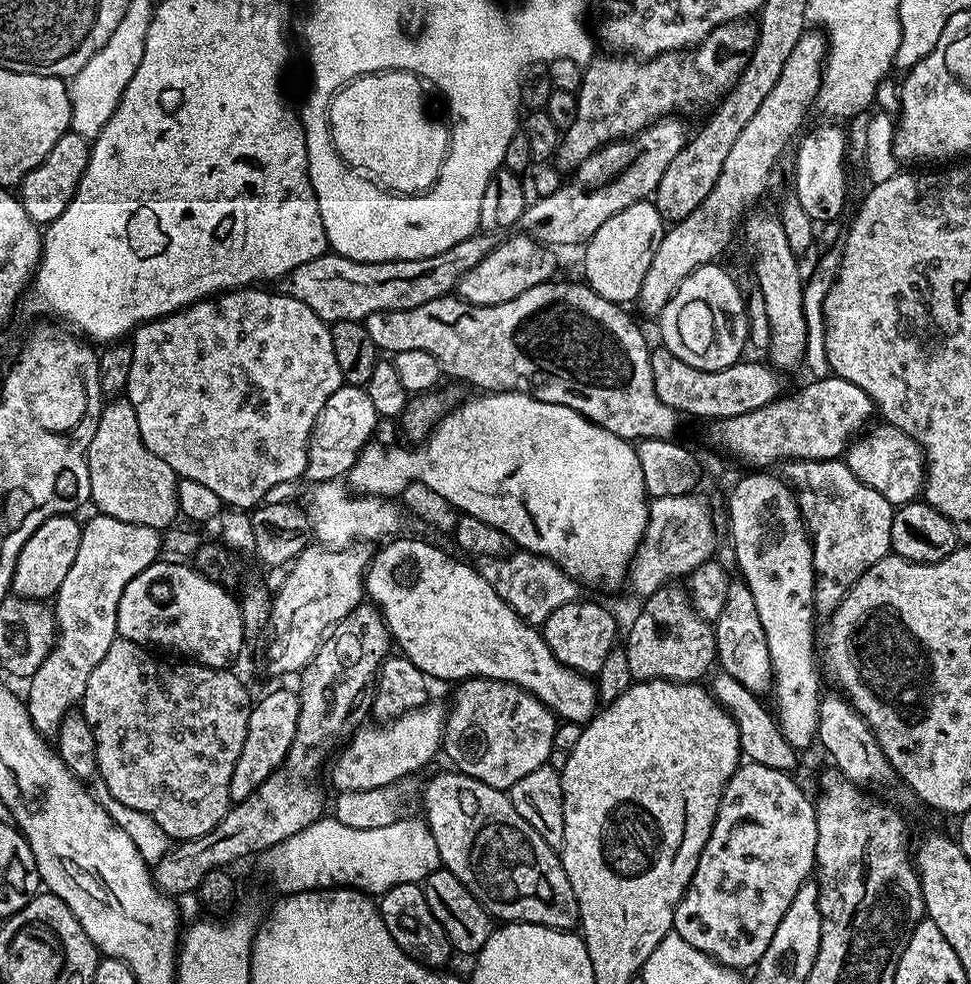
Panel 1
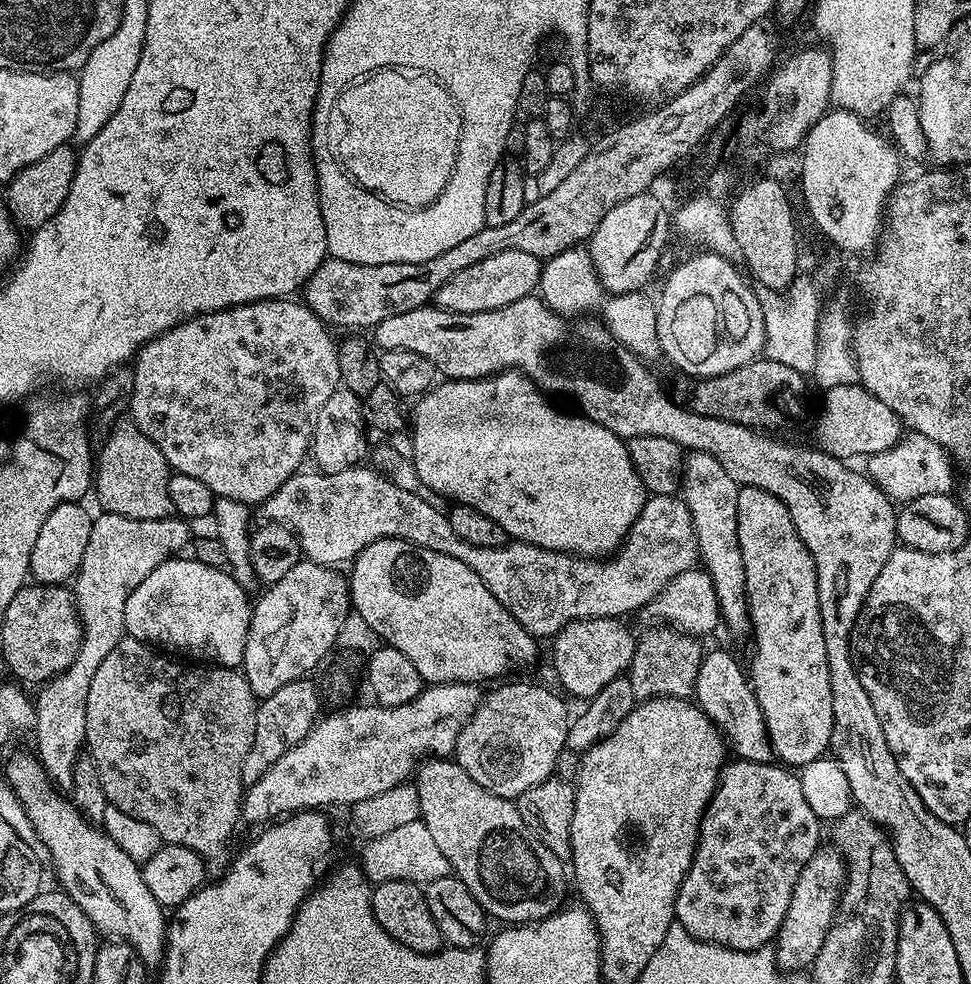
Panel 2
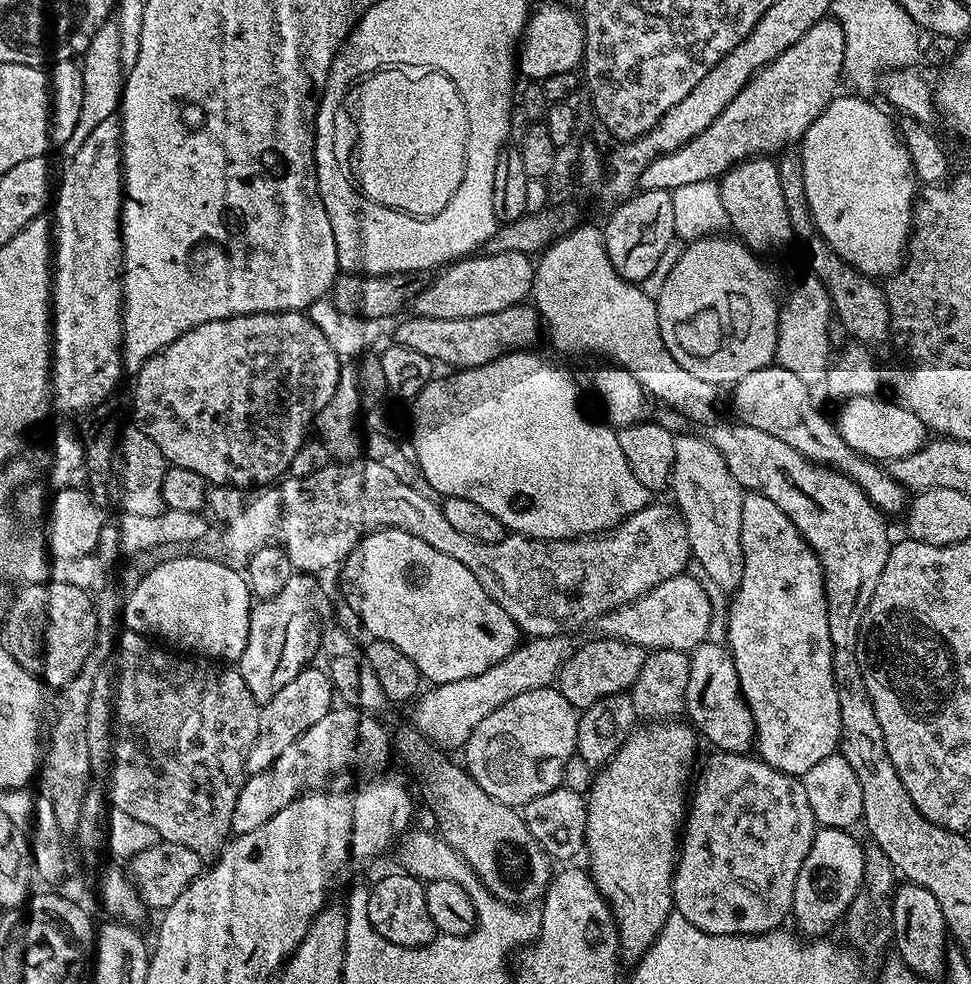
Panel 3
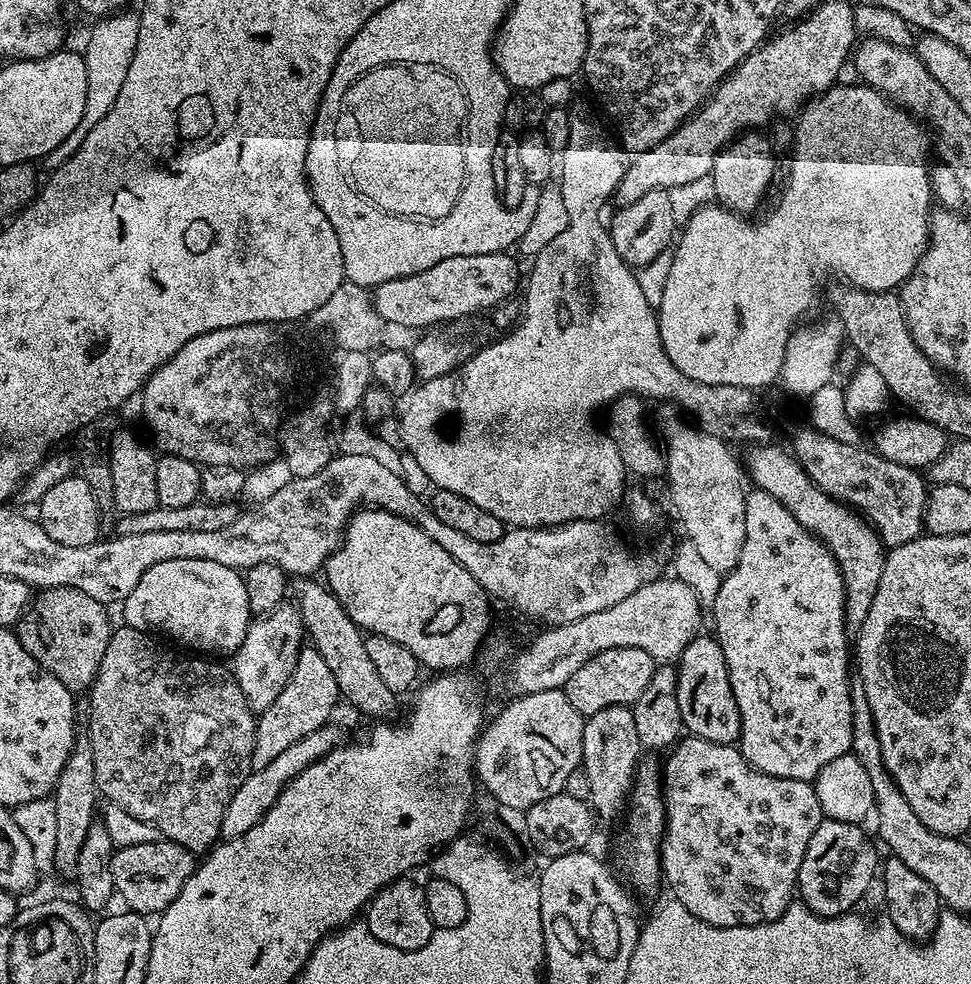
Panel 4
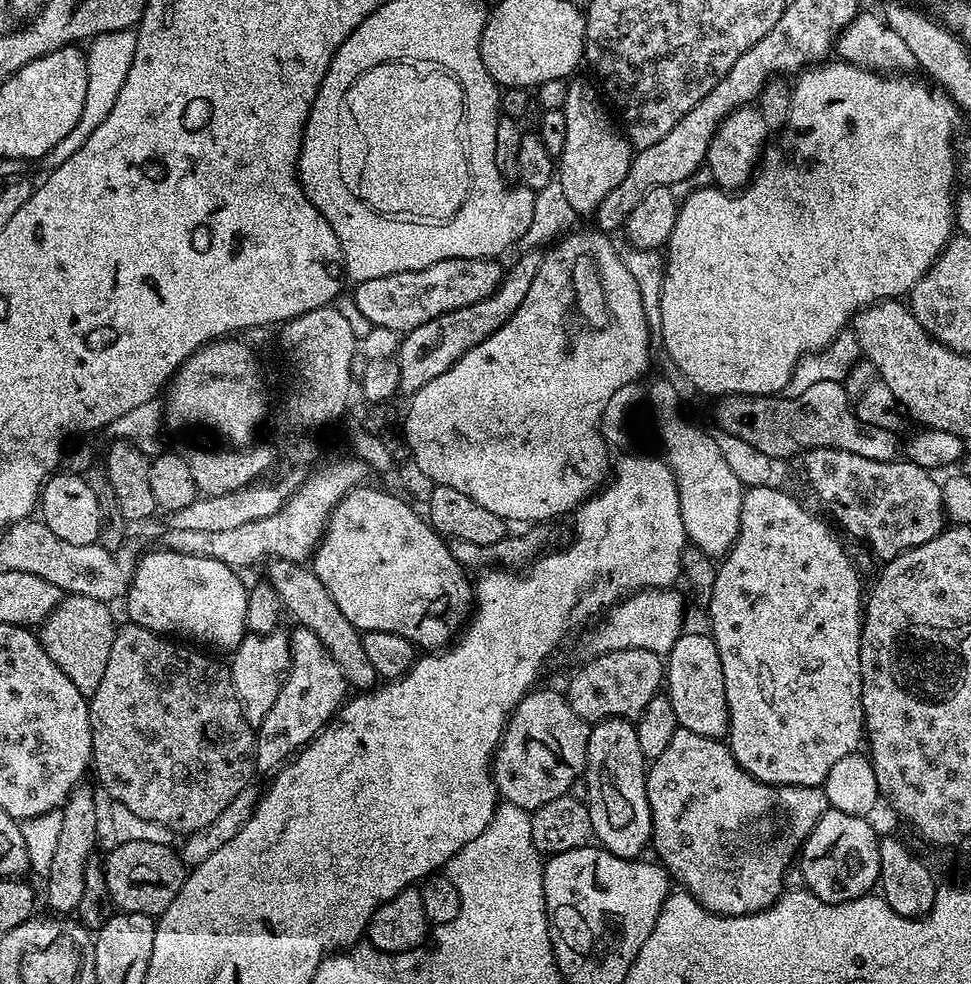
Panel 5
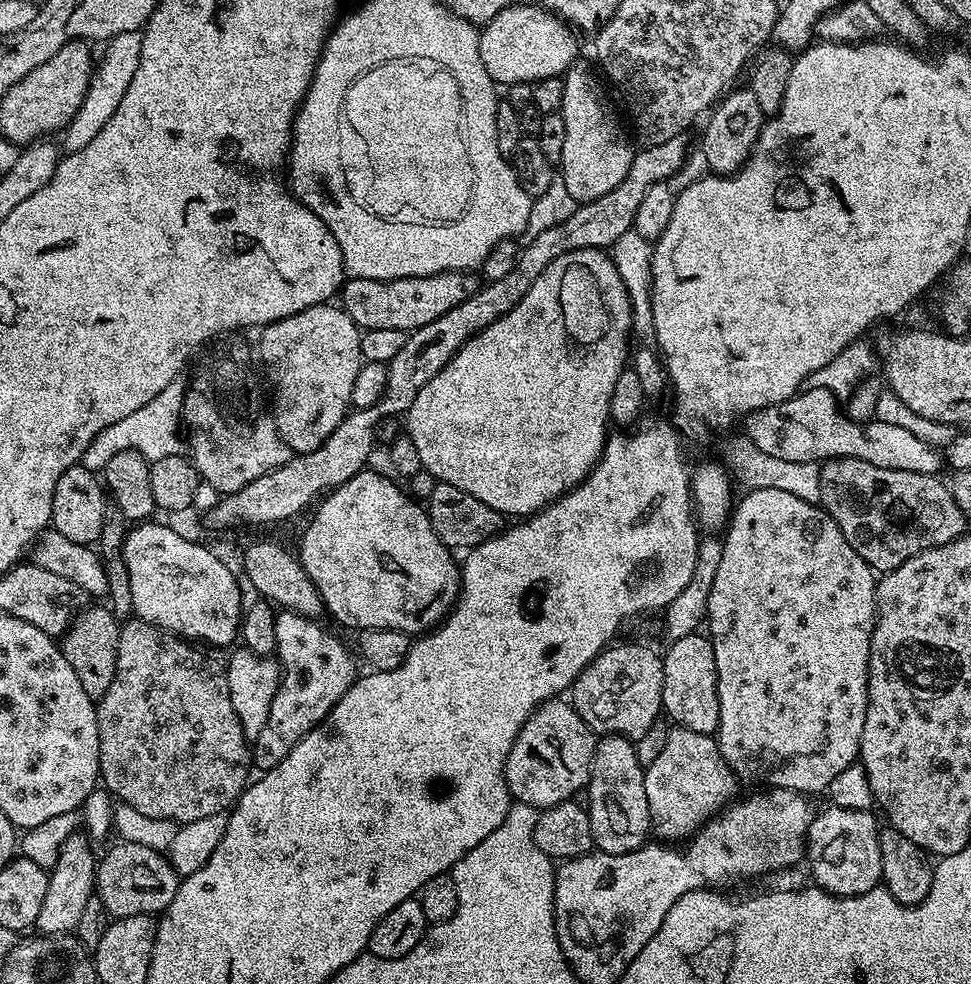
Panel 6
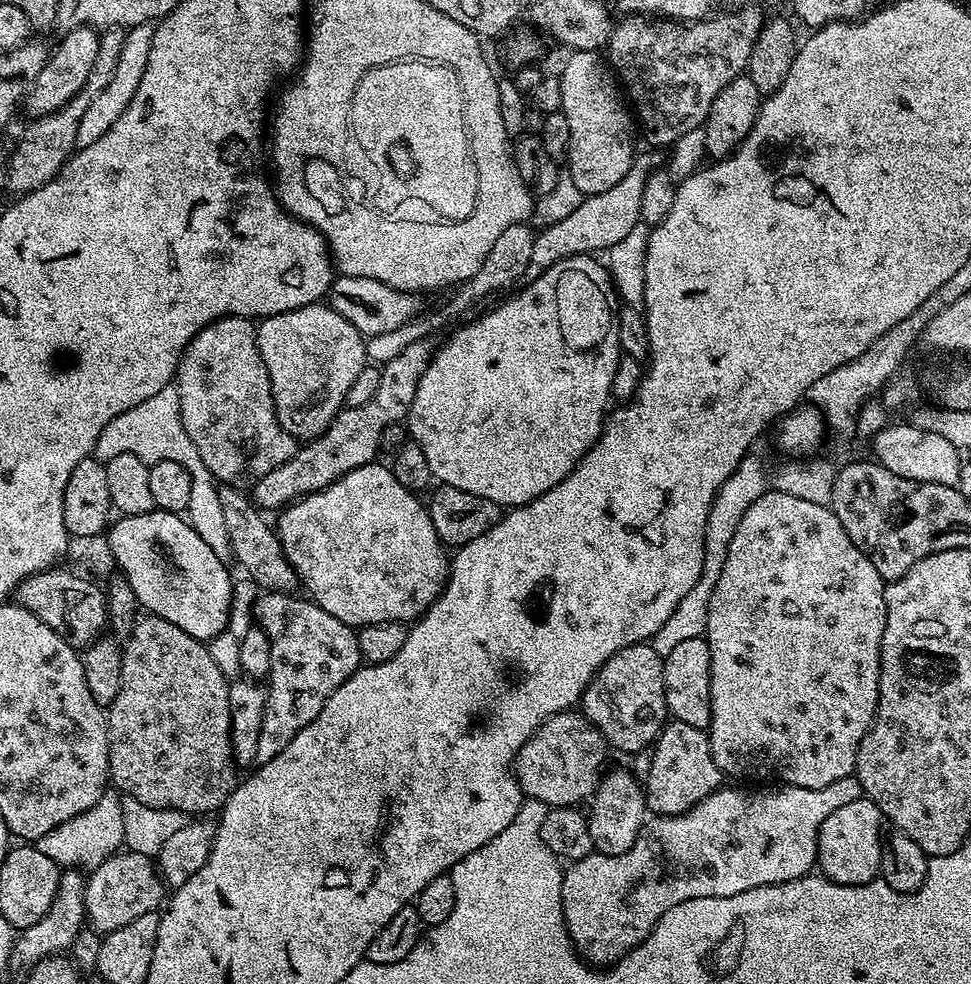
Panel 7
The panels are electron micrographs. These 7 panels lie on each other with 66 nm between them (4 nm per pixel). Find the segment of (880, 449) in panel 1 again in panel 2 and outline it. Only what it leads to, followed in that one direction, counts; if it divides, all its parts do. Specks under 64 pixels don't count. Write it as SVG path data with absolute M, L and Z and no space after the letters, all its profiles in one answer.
M909 431L901 435L900 441L893 448L867 457L866 464L868 464L866 469L868 479L877 484L893 502L907 502L914 498L922 498L922 494L953 491L952 457L938 442L934 442L934 438L926 438L926 434L921 432Z

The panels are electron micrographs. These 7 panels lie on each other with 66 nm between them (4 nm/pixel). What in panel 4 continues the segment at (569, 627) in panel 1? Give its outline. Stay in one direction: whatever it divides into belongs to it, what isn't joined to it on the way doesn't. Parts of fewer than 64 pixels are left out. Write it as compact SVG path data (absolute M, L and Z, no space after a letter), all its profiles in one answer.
M611 648L602 650L602 654L594 654L590 662L586 662L578 674L570 678L562 691L570 698L570 706L578 710L581 716L587 718L598 714L598 710L606 710L606 706L633 705L646 690L647 683L658 666L657 661L646 654L646 650L634 650L633 648Z

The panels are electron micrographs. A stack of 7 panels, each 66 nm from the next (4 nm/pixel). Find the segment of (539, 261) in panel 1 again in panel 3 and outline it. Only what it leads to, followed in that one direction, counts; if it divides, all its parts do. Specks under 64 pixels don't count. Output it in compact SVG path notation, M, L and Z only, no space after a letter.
M488 252L472 254L437 271L412 299L411 311L422 318L478 318L482 314L498 314L515 304L525 303L532 294L534 264L527 252Z

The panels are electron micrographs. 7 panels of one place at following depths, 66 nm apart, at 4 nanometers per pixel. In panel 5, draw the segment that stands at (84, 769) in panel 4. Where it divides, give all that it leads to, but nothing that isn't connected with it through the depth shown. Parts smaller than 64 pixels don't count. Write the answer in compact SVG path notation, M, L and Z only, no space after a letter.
M77 786L68 795L62 814L62 831L54 849L54 862L50 862L50 870L46 874L48 880L48 904L53 913L72 914L82 902L82 888L86 886L86 862L93 859L96 848L96 831L102 828L102 812L96 809L96 800L92 792L85 786Z

